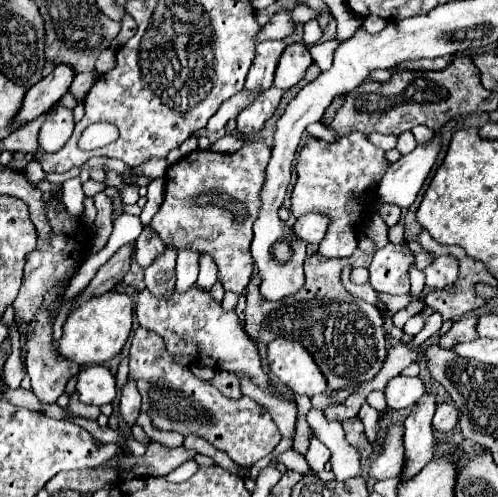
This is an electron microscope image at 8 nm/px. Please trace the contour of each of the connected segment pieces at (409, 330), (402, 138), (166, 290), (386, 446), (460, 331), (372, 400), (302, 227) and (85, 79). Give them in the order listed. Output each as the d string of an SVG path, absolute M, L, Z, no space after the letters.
M419 312L419 314L415 314L415 316L411 316L411 318L407 320L407 324L403 326L403 332L409 334L409 336L415 336L415 334L419 334L419 332L423 330L425 322L427 322L427 316Z
M407 130L407 132L403 132L403 134L399 134L397 150L399 150L401 154L409 154L413 148L415 148L415 136L413 136L409 130Z
M165 246L163 256L159 256L159 260L155 260L147 270L145 270L145 284L147 288L157 294L157 296L167 296L173 292L175 288L175 258L177 252L171 246Z
M389 426L387 436L381 444L381 454L375 458L371 466L371 476L375 480L397 478L401 474L401 456L403 456L403 426Z
M463 316L463 318L455 320L453 326L451 326L451 330L439 338L439 346L441 348L453 348L453 346L457 346L461 342L475 340L477 338L475 324L477 324L475 316Z
M378 390L372 391L368 395L366 401L370 406L375 408L379 412L382 412L387 406L383 391L378 391Z
M305 214L293 224L293 232L307 244L319 244L327 232L327 218L317 214Z
M77 74L75 76L75 80L71 84L71 94L75 96L77 102L85 100L85 96L87 96L87 92L89 92L89 88L91 88L93 82L95 82L93 74Z

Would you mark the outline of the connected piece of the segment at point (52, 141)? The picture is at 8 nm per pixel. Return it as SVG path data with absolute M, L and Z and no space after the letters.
M57 108L57 112L51 112L47 120L43 122L39 130L39 146L43 152L53 154L65 146L73 132L73 112L67 108Z

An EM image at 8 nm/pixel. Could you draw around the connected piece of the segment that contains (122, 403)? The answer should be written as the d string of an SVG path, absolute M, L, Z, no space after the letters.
M127 380L125 388L121 390L121 396L119 396L119 414L127 426L135 424L135 420L139 416L139 406L141 406L141 396L139 396L133 380Z

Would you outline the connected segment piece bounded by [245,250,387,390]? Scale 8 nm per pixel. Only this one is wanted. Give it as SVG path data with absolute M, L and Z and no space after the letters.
M357 250L353 256L345 258L323 258L319 254L307 256L305 258L305 288L297 292L297 296L287 296L285 300L279 302L267 302L261 300L257 292L257 278L251 280L251 290L247 290L247 308L245 308L245 332L255 344L269 344L277 336L301 340L305 348L313 354L317 360L323 376L329 382L329 390L339 390L345 386L353 386L359 382L371 380L383 366L387 358L387 348L385 348L385 330L383 330L383 314L377 310L377 306L371 306L363 302L361 298L355 298L349 294L341 282L341 270L345 266L369 266L372 256L367 256L365 252Z

